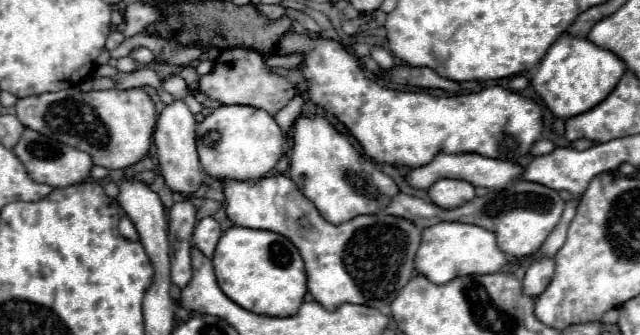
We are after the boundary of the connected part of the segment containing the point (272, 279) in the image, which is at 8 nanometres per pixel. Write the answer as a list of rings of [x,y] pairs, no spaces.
[[[232,225],[220,237],[212,265],[218,285],[226,297],[258,315],[296,315],[306,295],[306,273],[302,257],[290,239],[274,231],[258,231]]]

